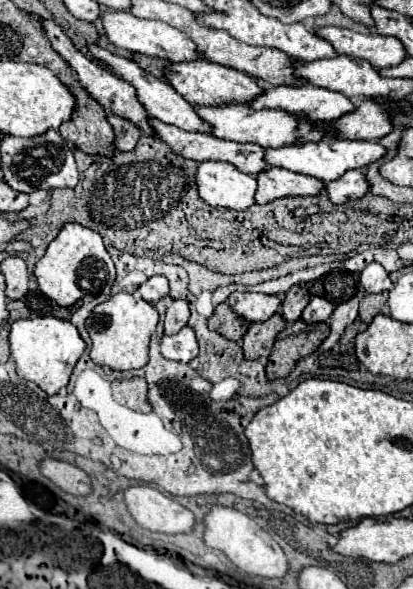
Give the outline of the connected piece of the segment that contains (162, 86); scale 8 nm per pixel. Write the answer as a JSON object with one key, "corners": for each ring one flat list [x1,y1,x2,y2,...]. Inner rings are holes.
{"corners":[[90,45,90,51,96,59,100,59,112,73,116,73,118,77,122,77,124,81,132,83,136,87,136,93,138,93,138,99,142,101,142,105,146,107,146,111,150,113,150,117,158,117,162,123,166,125,176,125,184,131,202,131,202,133,210,133,210,123,206,123,198,113,196,113,196,105,194,103,188,103,186,99,182,99,182,95,178,95,178,91,174,91,174,87,170,87,170,83,166,81,160,81,156,79,154,75,146,73,144,69,140,69,134,61,126,59,126,57,120,57,100,45]]}

